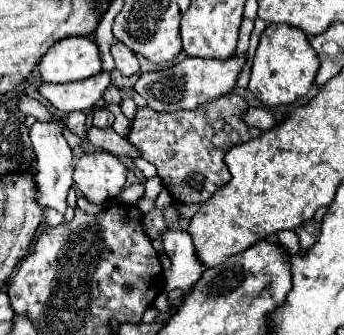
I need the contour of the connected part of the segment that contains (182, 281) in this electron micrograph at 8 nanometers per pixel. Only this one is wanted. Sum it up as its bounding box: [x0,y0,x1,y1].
[163,230,205,295]

